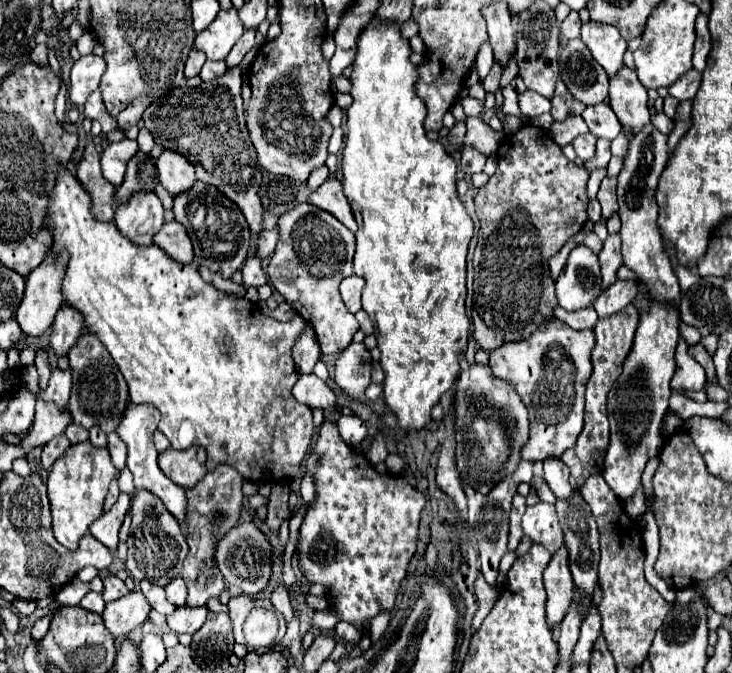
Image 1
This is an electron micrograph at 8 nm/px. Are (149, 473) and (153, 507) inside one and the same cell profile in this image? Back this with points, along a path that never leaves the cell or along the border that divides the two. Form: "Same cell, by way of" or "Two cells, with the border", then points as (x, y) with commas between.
Two cells, with the border (136, 489), (148, 490), (155, 494), (155, 496), (158, 496), (167, 507), (167, 510), (170, 510), (171, 514), (179, 521), (179, 524), (183, 526)

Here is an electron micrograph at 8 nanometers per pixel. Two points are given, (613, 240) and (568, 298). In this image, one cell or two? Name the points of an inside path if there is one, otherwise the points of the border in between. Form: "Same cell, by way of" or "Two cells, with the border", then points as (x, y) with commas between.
Two cells, with the border (598, 255), (602, 274), (603, 290)

